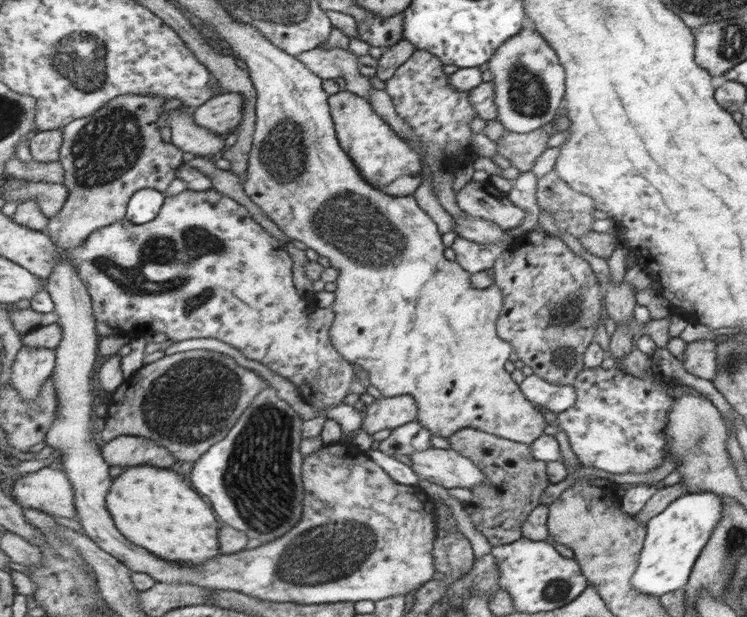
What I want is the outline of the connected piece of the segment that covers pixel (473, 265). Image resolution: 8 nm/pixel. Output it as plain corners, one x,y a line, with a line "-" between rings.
457,236
450,248
455,254
456,263
461,265
461,269
470,275
492,268
495,259
504,250
500,242
481,244

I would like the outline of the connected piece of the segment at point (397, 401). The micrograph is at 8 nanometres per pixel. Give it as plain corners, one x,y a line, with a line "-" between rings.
409,395
375,399
373,403
366,406
360,429
371,435
383,428
391,430
401,427
415,421
418,410
416,401

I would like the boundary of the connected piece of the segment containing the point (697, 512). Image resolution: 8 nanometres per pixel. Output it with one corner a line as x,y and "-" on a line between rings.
714,492
686,493
647,521
645,527
648,531
640,552
639,566
631,579
633,592
659,598
688,584
696,560
720,522
724,510
720,499
721,496

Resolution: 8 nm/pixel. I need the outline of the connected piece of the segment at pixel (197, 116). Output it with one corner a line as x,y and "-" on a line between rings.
223,93
191,110
193,123
216,135
239,126
243,119
244,96

